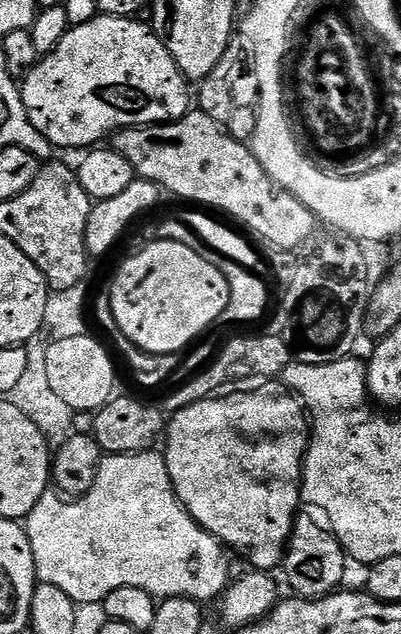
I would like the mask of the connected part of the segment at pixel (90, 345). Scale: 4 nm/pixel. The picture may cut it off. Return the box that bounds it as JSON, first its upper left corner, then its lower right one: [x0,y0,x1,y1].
[46,335,116,413]

